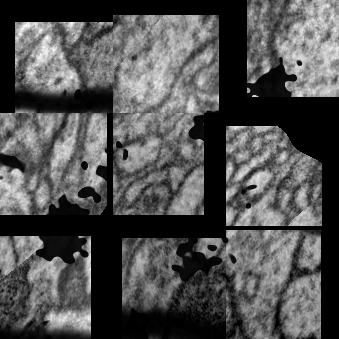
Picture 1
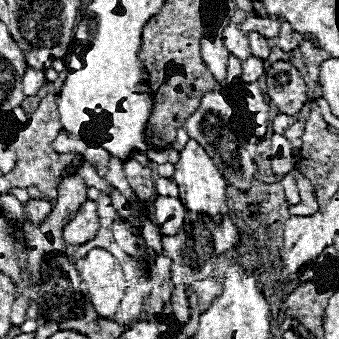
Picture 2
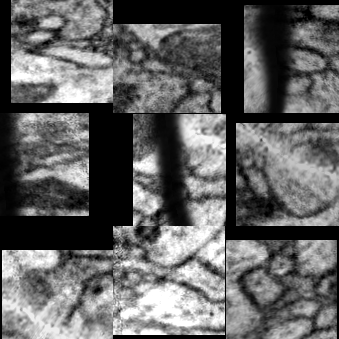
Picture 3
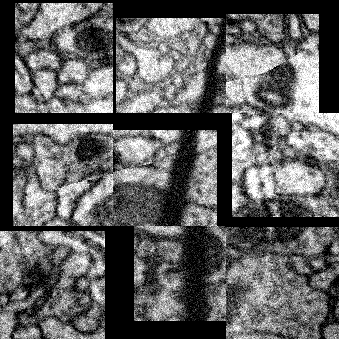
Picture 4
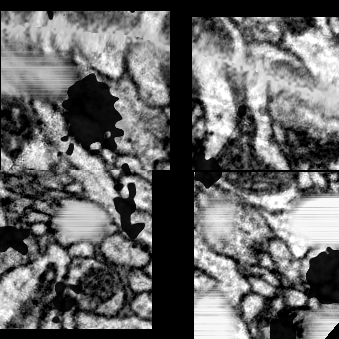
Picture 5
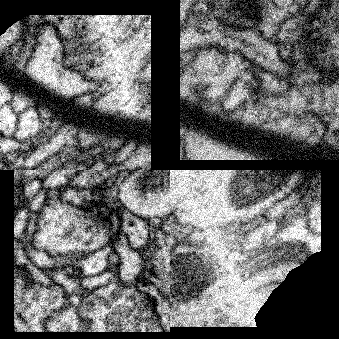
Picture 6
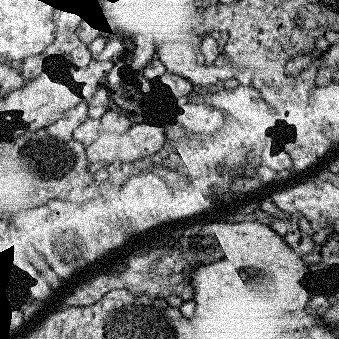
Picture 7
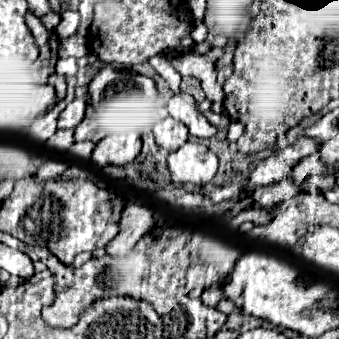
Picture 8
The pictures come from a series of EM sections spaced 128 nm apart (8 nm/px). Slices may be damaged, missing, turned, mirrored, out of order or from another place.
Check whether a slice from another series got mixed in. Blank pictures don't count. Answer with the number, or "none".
1

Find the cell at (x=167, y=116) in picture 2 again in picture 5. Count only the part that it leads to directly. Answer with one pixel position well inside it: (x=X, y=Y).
(x=237, y=229)

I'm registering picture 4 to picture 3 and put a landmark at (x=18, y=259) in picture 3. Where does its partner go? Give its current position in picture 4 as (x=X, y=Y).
(x=275, y=181)

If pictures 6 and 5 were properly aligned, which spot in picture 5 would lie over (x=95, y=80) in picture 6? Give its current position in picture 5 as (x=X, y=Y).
(x=44, y=216)

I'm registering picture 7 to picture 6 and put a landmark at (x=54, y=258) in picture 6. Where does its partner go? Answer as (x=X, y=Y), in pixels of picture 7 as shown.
(x=54, y=266)

